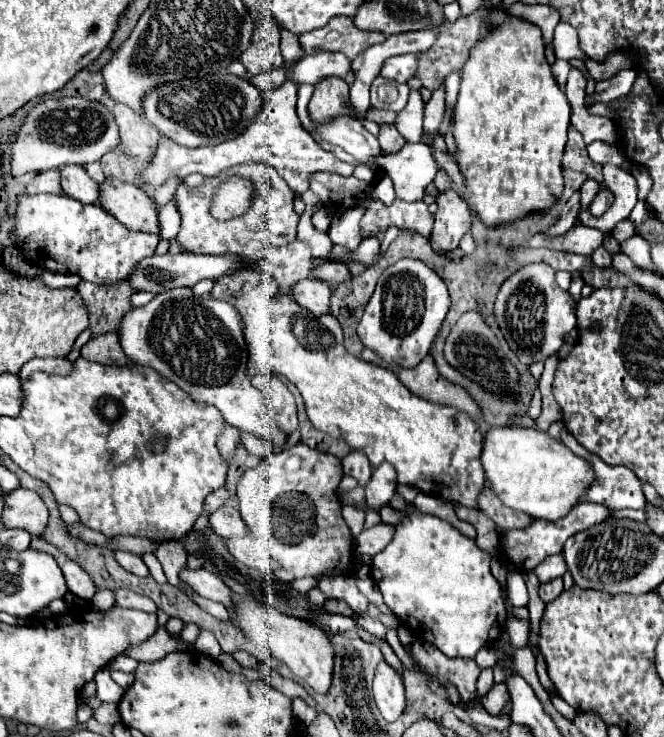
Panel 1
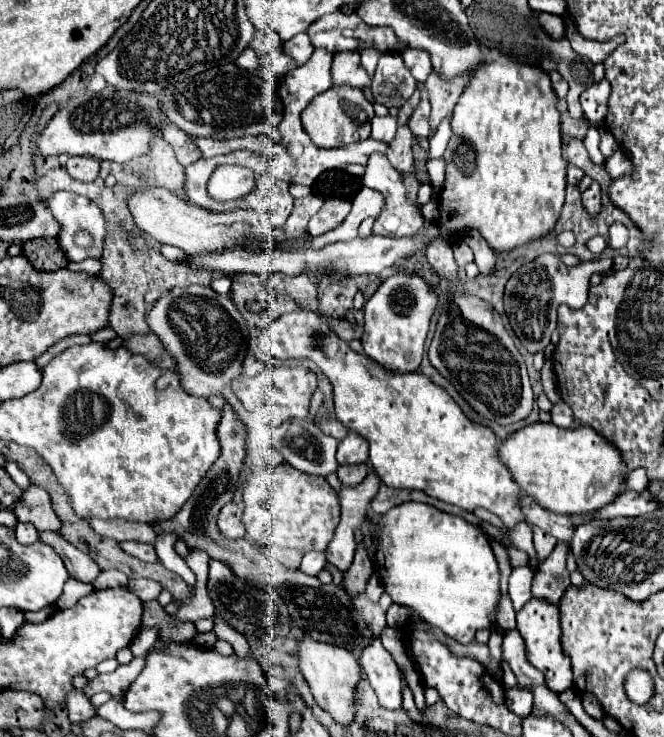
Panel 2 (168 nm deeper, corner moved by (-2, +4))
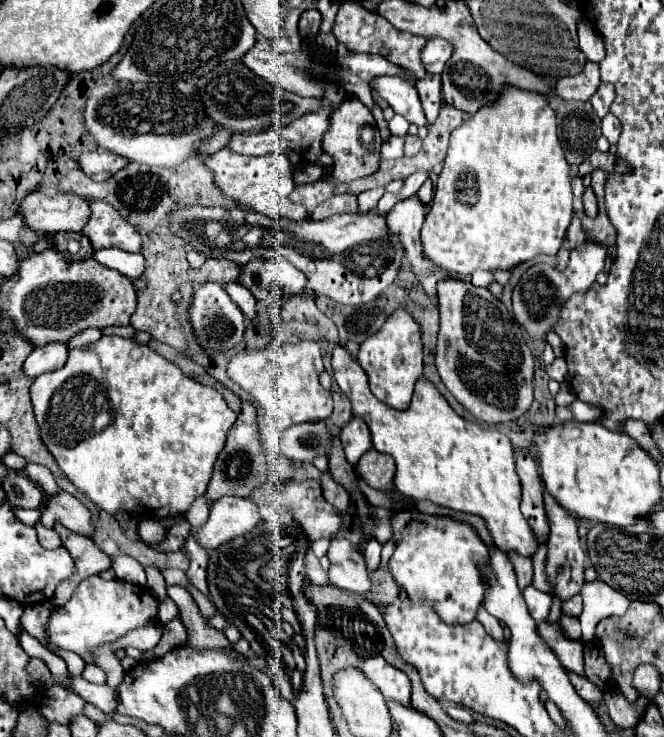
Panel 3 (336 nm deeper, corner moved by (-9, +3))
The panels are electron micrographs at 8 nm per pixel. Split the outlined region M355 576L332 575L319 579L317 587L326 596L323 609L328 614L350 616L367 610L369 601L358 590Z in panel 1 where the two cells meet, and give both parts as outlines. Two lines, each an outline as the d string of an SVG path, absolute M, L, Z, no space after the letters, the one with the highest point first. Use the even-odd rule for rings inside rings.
M332 575L319 579L317 587L328 599L343 600L354 613L363 613L367 610L369 601L358 590L355 576Z
M326 599L323 609L328 614L332 615L344 615L344 616L350 616L354 615L354 611L351 610L350 606L348 604L345 604L343 600L336 600L336 599Z

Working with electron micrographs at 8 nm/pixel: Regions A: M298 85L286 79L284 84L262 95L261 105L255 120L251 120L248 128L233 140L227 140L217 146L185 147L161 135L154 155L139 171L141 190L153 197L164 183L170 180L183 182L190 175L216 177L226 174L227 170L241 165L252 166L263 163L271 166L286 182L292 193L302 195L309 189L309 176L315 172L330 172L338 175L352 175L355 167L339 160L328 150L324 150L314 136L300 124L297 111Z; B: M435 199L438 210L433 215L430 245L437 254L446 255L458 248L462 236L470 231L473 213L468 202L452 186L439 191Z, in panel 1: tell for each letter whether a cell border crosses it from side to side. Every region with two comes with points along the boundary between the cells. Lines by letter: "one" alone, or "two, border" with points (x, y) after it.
A: one
B: one

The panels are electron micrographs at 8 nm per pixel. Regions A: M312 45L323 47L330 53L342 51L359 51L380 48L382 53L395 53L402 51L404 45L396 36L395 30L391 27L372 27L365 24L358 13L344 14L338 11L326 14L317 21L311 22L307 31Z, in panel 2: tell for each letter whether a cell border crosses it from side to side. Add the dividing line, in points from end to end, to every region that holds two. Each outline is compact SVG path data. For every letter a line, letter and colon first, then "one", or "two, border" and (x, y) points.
A: one

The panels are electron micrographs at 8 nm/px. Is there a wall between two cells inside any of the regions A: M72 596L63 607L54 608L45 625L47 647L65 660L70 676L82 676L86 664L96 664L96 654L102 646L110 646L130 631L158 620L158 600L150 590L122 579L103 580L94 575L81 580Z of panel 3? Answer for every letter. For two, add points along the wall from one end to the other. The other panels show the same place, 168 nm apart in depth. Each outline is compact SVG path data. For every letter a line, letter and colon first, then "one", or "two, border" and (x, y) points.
A: two, border (47, 646), (51, 645), (58, 649), (75, 652), (86, 663)

